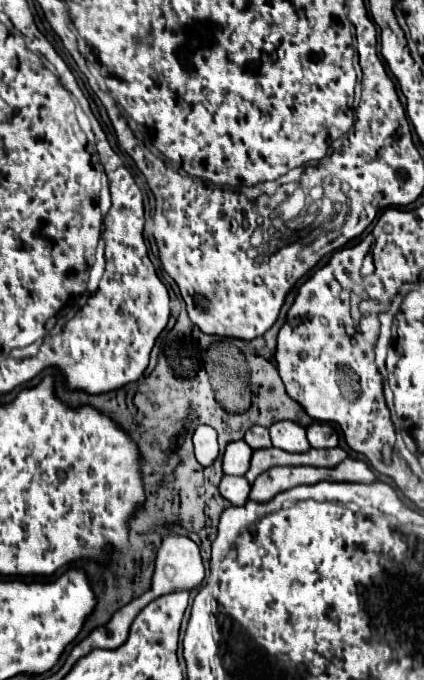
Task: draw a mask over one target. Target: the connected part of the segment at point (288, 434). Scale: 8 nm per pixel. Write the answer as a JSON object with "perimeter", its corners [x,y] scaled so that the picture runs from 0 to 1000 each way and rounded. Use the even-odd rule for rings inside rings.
{"perimeter":[[[651,621],[632,629],[632,635],[646,659],[660,659],[675,665],[731,662],[731,653],[722,647],[722,632],[698,621]]]}

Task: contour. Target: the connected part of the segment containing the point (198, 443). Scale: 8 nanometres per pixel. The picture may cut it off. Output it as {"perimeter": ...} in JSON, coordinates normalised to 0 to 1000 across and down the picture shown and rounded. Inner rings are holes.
{"perimeter":[[[462,626],[458,638],[453,638],[453,650],[458,650],[458,668],[462,676],[476,685],[495,685],[505,679],[505,674],[514,671],[514,647],[509,647],[509,632],[500,632],[495,626]]]}

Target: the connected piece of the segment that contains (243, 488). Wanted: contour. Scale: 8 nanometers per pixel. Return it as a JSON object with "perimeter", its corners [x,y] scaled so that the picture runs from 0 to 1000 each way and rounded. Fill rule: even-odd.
{"perimeter":[[[528,700],[519,709],[519,726],[552,744],[571,744],[585,735],[590,712],[575,700]]]}

